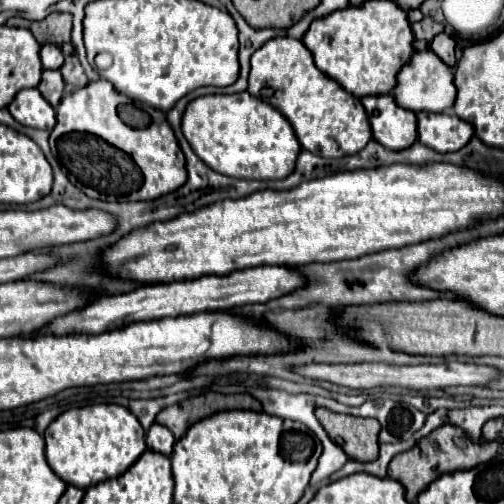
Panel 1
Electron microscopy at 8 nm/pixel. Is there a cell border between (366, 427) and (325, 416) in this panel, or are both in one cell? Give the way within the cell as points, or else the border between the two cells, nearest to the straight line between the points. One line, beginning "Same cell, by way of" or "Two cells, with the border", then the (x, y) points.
Same cell, by way of (345, 429)

